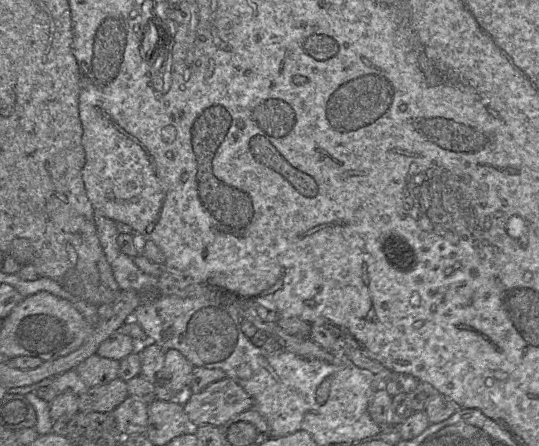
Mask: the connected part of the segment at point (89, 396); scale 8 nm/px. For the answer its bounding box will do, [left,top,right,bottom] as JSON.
[78,377,128,412]

